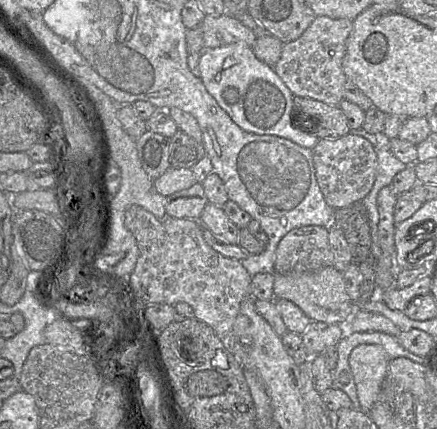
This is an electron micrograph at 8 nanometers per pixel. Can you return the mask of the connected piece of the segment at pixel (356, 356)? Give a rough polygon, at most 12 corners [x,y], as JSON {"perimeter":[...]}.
{"perimeter":[[381,345],[349,355],[360,409],[369,412],[390,357]]}

